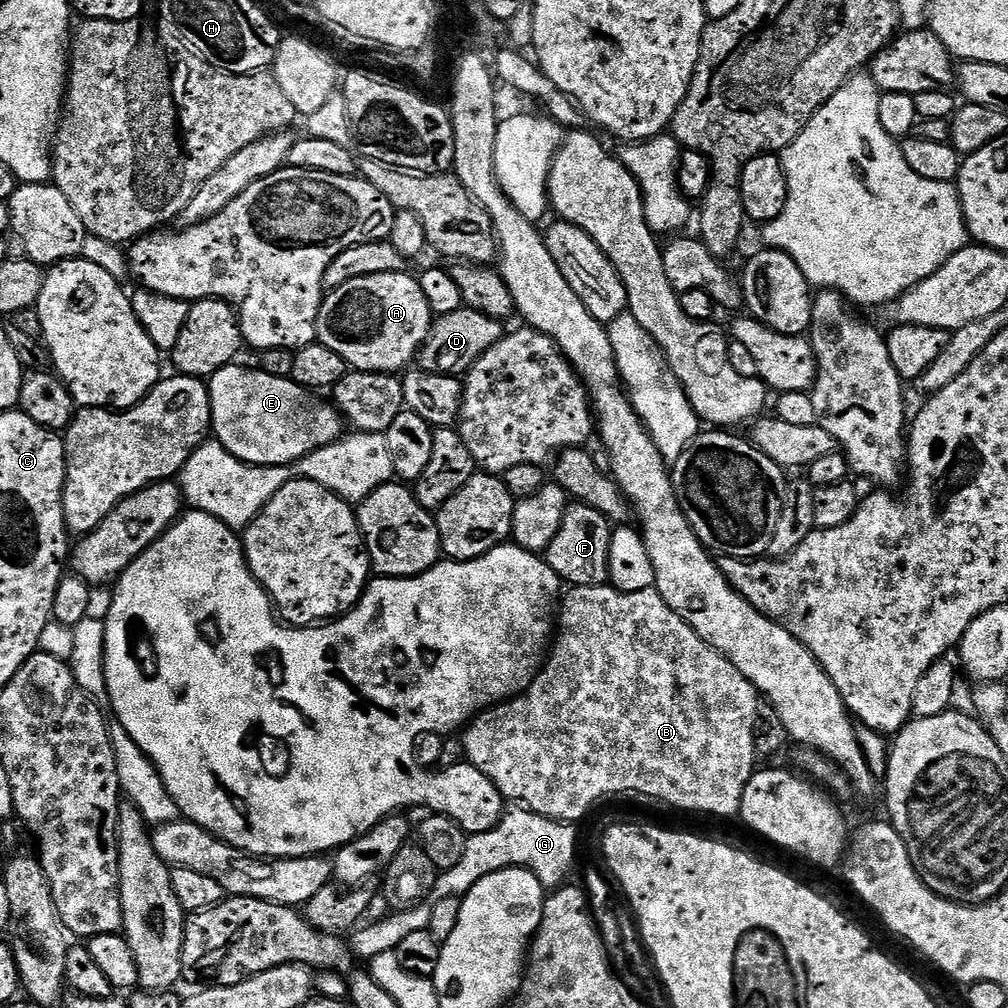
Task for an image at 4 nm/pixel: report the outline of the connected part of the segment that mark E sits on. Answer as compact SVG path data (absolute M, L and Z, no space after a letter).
M233 362L215 372L207 381L207 386L212 403L215 443L247 464L261 464L267 468L275 464L295 464L304 456L335 444L345 435L346 420L335 403L327 399L324 401L320 397L323 395L295 384L290 378L274 378L274 374L266 374L259 367L243 368L240 362Z

